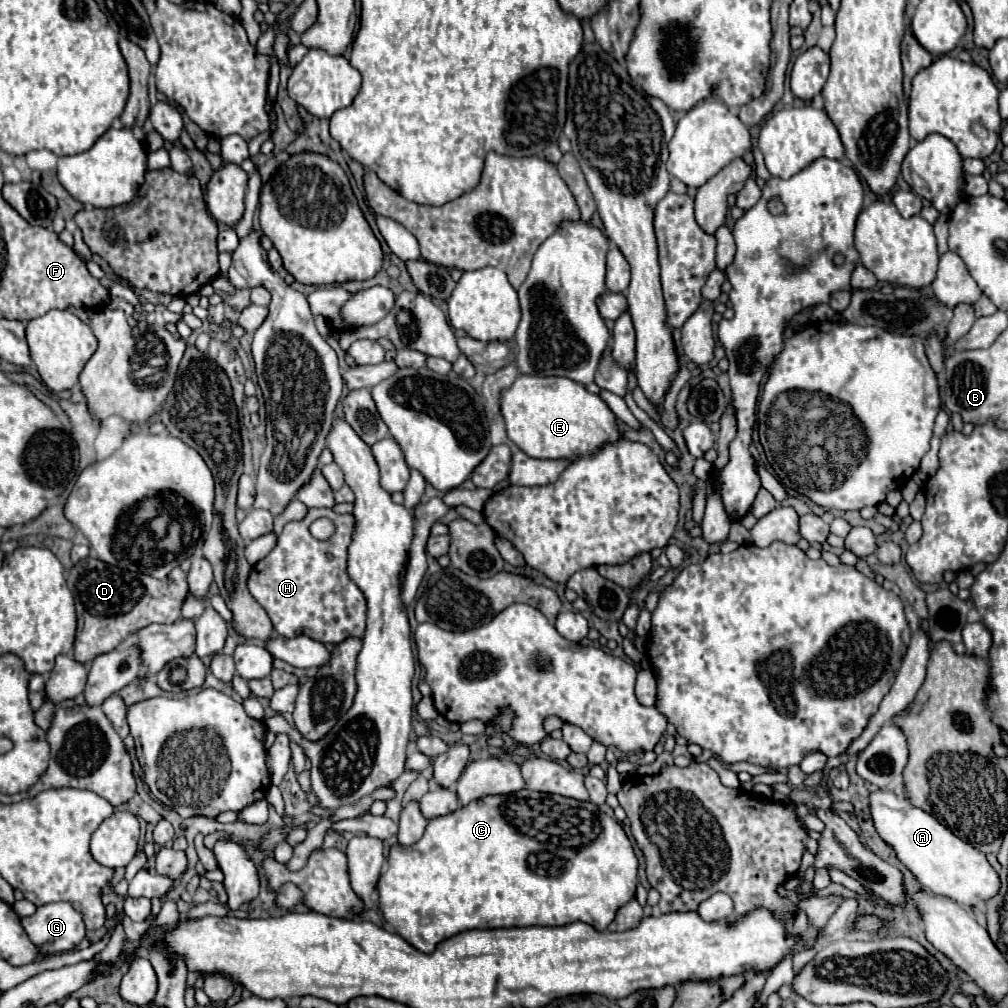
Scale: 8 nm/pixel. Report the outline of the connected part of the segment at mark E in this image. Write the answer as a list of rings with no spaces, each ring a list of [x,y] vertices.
[[[518,375],[514,385],[502,393],[502,417],[506,423],[508,437],[528,455],[536,459],[576,459],[584,455],[594,455],[602,447],[616,443],[622,439],[622,431],[618,429],[616,415],[602,401],[600,395],[590,393],[584,385],[568,379],[568,377],[534,377],[534,375]]]

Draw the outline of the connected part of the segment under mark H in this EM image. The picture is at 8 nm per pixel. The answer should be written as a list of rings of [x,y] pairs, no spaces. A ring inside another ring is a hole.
[[[310,509],[302,521],[286,523],[276,547],[252,567],[248,589],[266,609],[276,633],[284,637],[306,635],[324,645],[338,645],[348,637],[364,637],[366,597],[346,573],[354,527],[356,519],[352,515],[338,515],[332,509]],[[320,517],[328,517],[336,527],[334,535],[326,541],[314,539],[308,531],[310,523]]]

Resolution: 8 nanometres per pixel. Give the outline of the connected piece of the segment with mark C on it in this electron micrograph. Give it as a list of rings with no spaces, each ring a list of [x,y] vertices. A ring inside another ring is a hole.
[[[522,789],[518,793],[510,795],[492,795],[482,797],[478,801],[472,801],[466,807],[460,807],[454,813],[448,813],[446,817],[436,817],[428,823],[422,839],[410,847],[394,845],[390,849],[388,857],[388,871],[380,875],[378,881],[378,897],[380,897],[380,911],[384,919],[398,931],[400,937],[404,937],[410,945],[414,945],[422,953],[432,953],[438,943],[470,929],[498,929],[510,927],[528,926],[562,926],[570,921],[582,921],[592,925],[598,931],[606,931],[606,927],[614,921],[618,909],[626,905],[636,895],[638,885],[638,857],[634,853],[634,847],[630,843],[630,837],[626,835],[624,827],[616,821],[616,817],[608,817],[598,809],[598,805],[592,805],[590,801],[576,801],[562,795],[548,795],[548,793],[528,793],[528,789]]]

